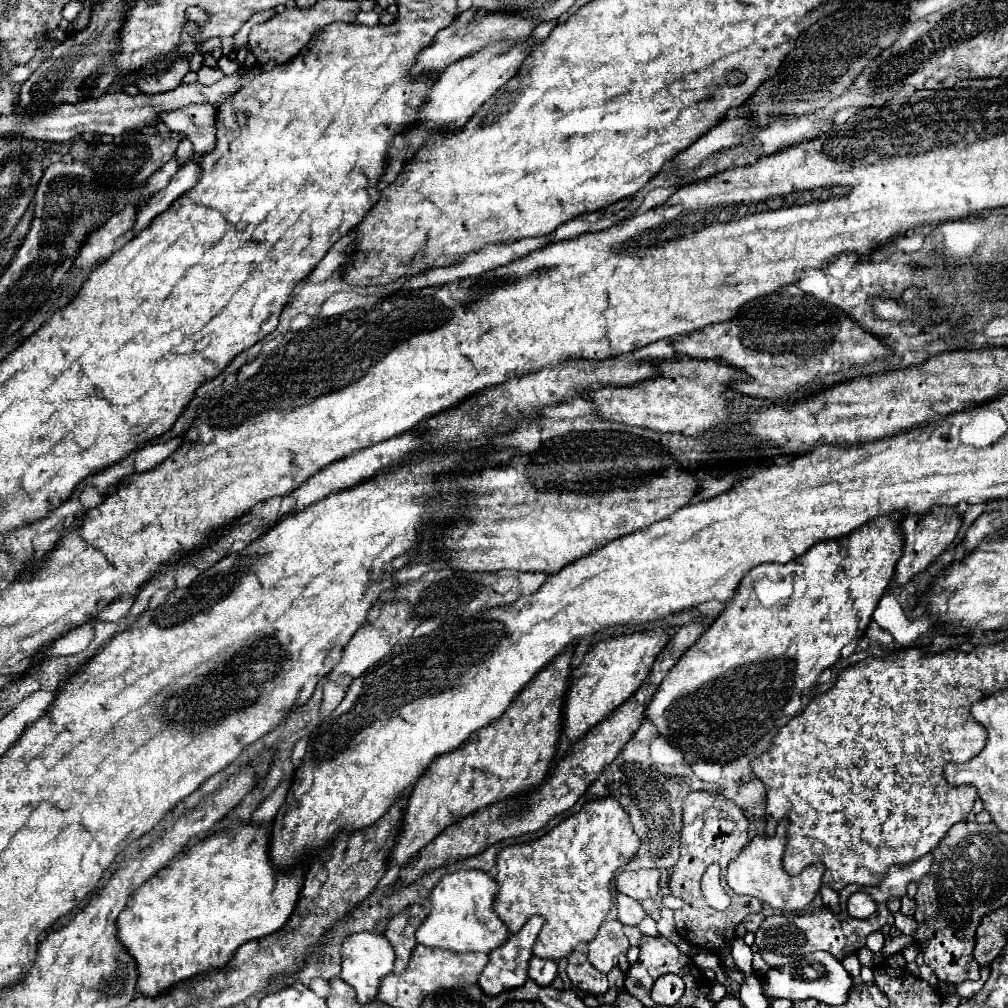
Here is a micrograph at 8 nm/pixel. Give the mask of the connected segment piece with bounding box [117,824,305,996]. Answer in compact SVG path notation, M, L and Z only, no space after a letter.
M239 824L229 834L217 832L199 840L187 852L175 856L165 868L149 878L127 902L117 918L117 940L137 966L137 992L141 996L159 996L177 982L195 978L211 970L223 970L235 956L235 950L255 938L279 930L291 916L305 868L279 872L269 862L269 828Z

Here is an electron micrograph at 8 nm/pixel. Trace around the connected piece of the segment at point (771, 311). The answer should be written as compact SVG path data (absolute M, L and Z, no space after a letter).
M787 286L781 292L761 296L757 300L753 300L751 304L747 304L735 318L721 322L721 324L705 326L703 330L689 334L685 340L675 344L677 352L689 354L693 358L723 362L727 366L747 372L751 376L751 380L739 382L733 388L739 390L741 394L755 396L755 398L769 398L769 400L779 400L779 398L785 400L801 386L807 386L813 382L823 382L827 376L853 370L855 366L873 364L875 360L879 360L879 348L889 348L889 346L881 338L877 338L871 332L863 330L861 326L853 324L853 320L847 314L843 314L841 308L819 302L797 286Z

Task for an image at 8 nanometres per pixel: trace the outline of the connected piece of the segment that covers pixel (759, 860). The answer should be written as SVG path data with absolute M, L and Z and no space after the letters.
M783 818L773 836L767 836L767 834L753 836L753 840L727 866L727 884L733 892L755 896L757 900L769 904L771 908L777 908L783 912L801 912L817 896L817 892L821 888L821 876L825 872L825 866L813 864L797 876L787 874L783 870L783 852L785 852L787 828L789 828L789 820Z

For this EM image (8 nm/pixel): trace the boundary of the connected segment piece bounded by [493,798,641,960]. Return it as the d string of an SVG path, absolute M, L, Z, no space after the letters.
M597 798L583 808L559 822L553 830L549 830L545 836L525 842L525 844L515 844L507 846L497 854L497 884L499 884L499 894L497 900L493 902L493 910L501 920L507 924L507 928L515 934L523 928L525 920L531 916L539 914L547 920L543 926L543 932L539 934L533 954L537 958L547 958L547 960L561 960L567 958L579 944L591 942L599 926L605 922L611 906L613 906L613 892L611 892L611 882L615 874L629 864L629 860L635 856L639 850L641 840L633 832L633 826L629 822L627 812L621 808L621 804L615 798Z

